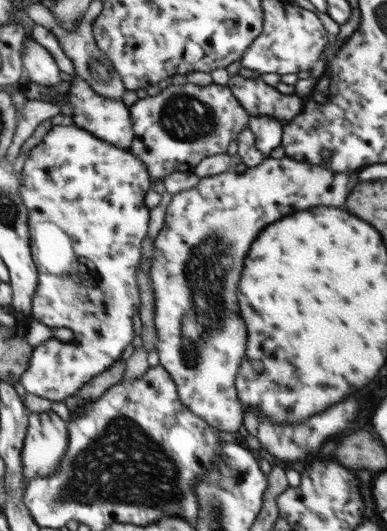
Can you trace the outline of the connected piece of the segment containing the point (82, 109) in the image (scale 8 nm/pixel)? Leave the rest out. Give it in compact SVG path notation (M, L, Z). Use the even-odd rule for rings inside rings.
M76 73L72 74L70 80L70 87L68 90L67 101L73 107L73 114L71 118L73 125L85 129L88 133L93 133L94 136L118 147L129 148L132 145L132 137L134 137L134 130L132 129L132 119L129 107L118 99L110 97L102 97L98 95L86 81Z

